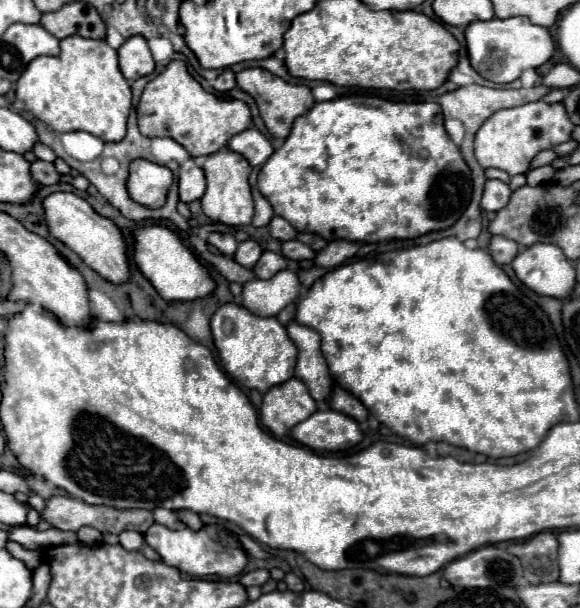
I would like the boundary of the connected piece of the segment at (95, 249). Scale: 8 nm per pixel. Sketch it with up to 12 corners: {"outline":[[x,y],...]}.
{"outline":[[74,192],[42,200],[50,234],[112,284],[130,278],[122,230]]}

